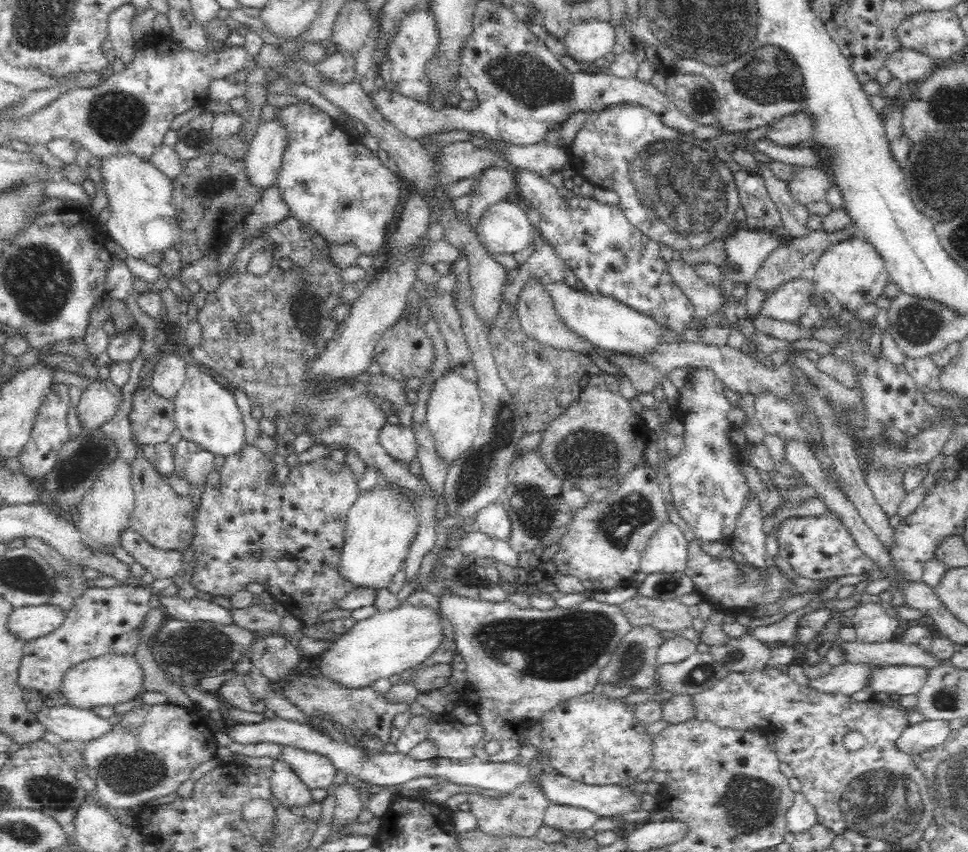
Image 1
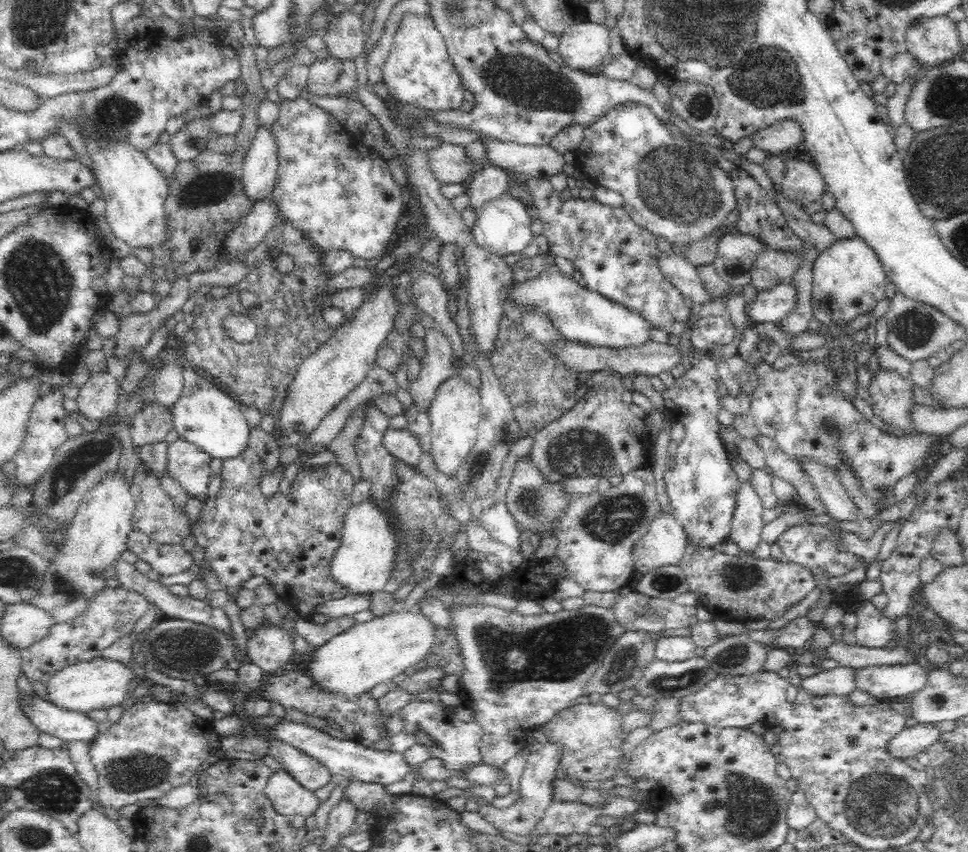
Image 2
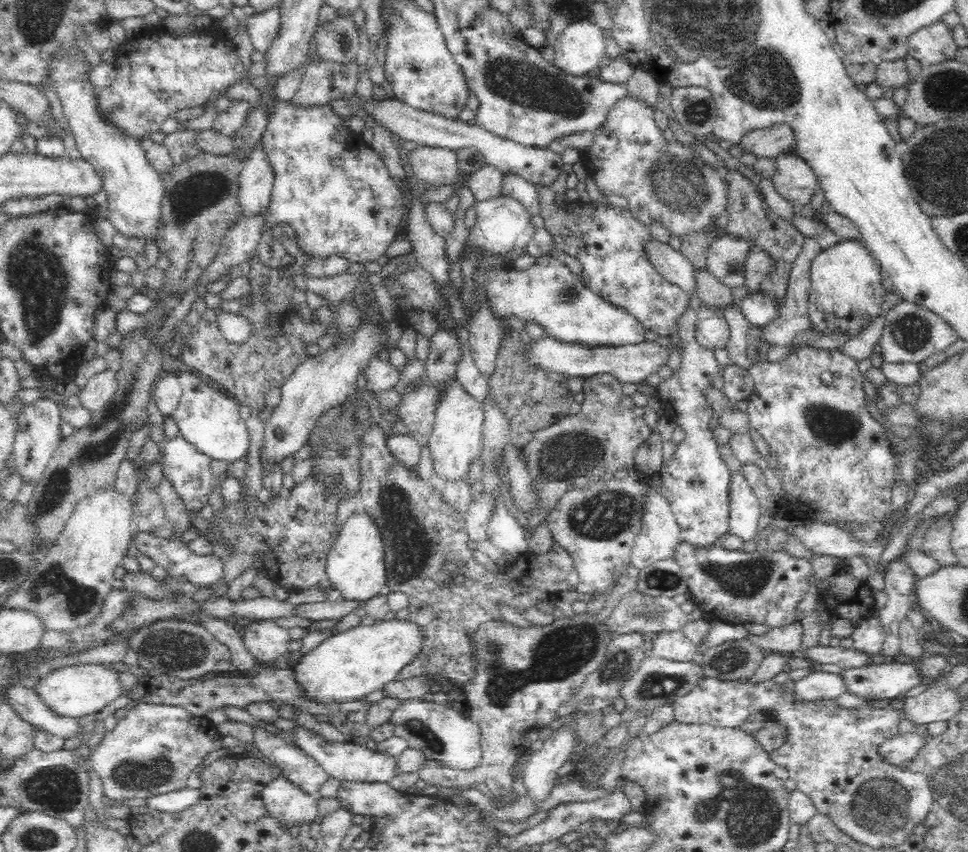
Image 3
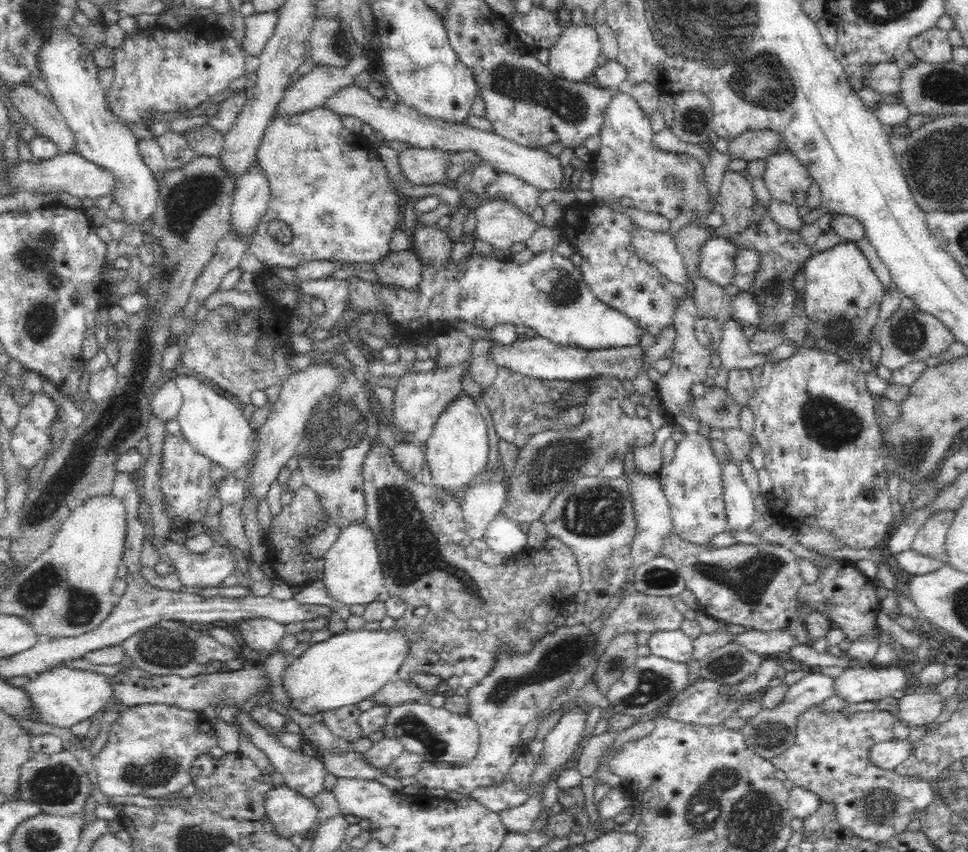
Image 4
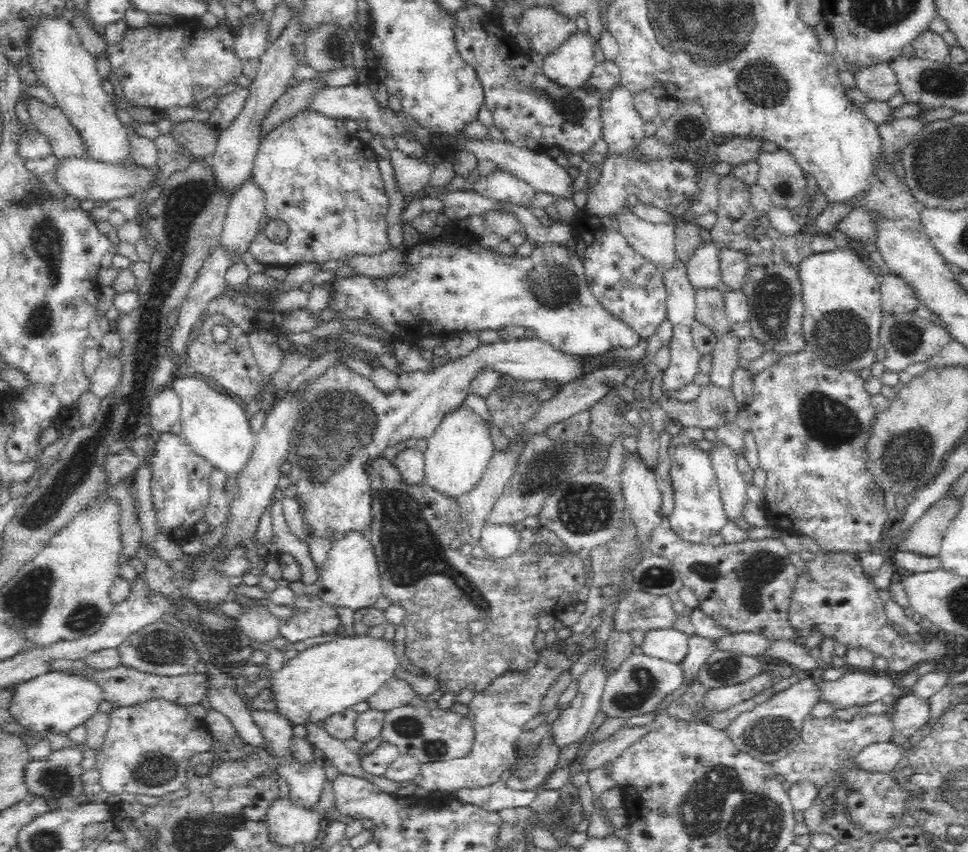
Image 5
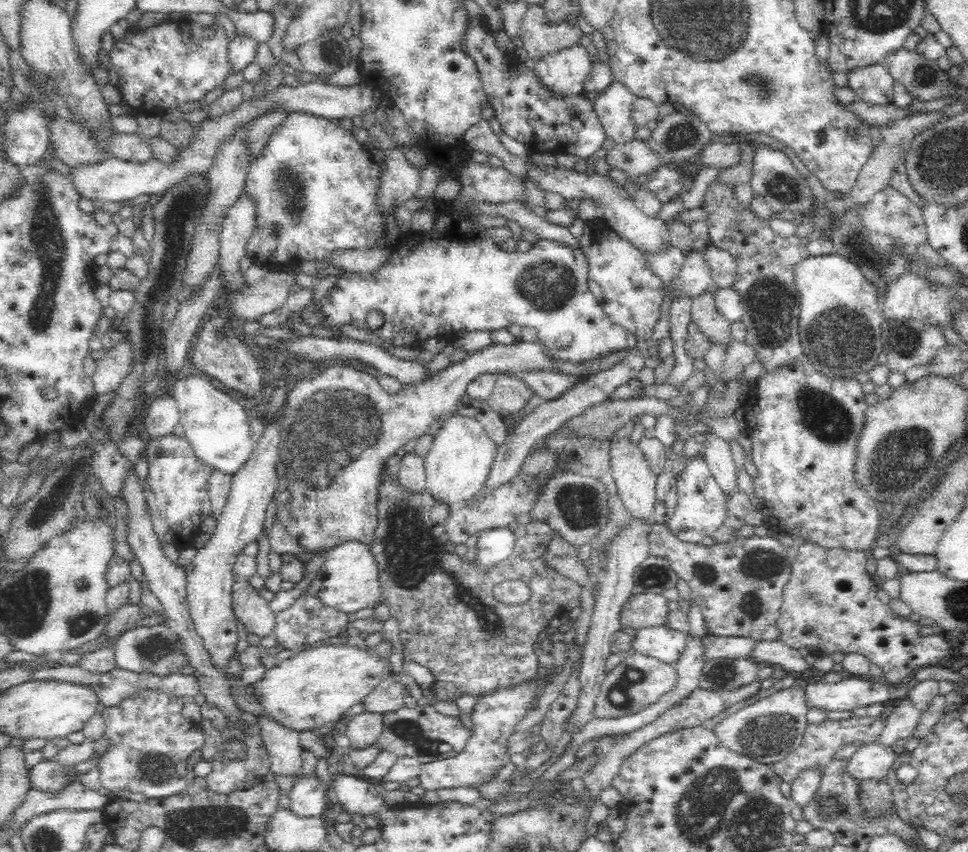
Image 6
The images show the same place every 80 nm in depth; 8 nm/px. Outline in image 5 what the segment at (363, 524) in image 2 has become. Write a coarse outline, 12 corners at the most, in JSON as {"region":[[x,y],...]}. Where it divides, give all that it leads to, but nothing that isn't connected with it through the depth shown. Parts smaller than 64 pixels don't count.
{"region":[[348,532],[304,592],[366,610],[382,595],[371,542]]}

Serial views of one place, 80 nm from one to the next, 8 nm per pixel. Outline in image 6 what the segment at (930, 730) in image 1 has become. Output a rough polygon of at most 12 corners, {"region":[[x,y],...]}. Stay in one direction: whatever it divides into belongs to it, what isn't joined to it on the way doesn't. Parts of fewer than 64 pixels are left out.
{"region":[[863,744],[843,771],[859,783],[887,778],[892,747]]}

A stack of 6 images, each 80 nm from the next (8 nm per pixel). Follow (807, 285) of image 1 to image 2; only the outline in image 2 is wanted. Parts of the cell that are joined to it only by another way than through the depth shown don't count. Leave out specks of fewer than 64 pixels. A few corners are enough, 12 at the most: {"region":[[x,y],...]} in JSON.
{"region":[[788,282],[758,291],[748,318],[777,323],[793,307]]}

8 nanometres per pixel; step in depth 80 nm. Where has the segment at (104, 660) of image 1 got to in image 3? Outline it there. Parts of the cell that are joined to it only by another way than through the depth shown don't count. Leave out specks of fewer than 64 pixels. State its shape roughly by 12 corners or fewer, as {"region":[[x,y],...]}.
{"region":[[66,666],[33,691],[55,714],[80,719],[121,696],[118,672]]}

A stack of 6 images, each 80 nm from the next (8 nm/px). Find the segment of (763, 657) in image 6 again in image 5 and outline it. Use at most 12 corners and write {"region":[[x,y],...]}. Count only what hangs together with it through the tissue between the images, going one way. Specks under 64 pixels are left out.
{"region":[[789,640],[766,647],[768,658],[796,670],[820,668],[819,660]]}

